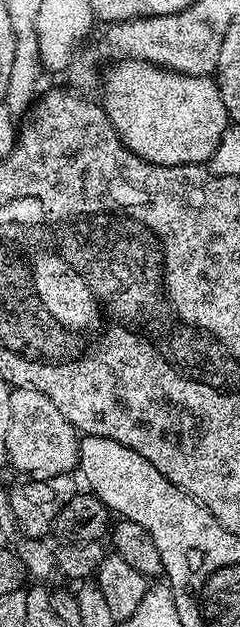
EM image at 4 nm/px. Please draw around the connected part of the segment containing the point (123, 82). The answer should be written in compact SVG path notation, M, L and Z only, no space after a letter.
M141 57L115 61L109 68L102 82L102 107L126 149L150 163L179 163L181 158L175 151L184 142L184 116L178 112L175 77L162 74L159 67Z

